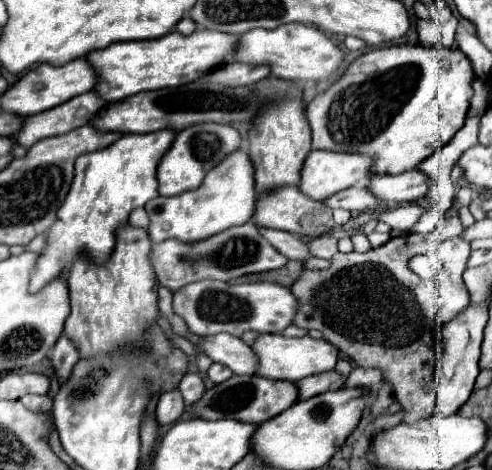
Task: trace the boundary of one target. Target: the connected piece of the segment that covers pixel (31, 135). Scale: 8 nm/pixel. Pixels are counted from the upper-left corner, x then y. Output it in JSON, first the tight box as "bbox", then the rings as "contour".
{"bbox":[16,91,106,147],"contour":[[[94,91],[76,95],[68,103],[62,103],[38,115],[30,115],[24,127],[16,133],[16,143],[22,147],[32,147],[40,139],[46,139],[52,135],[64,135],[76,127],[90,123],[92,117],[96,117],[96,113],[104,105],[106,101]]]}

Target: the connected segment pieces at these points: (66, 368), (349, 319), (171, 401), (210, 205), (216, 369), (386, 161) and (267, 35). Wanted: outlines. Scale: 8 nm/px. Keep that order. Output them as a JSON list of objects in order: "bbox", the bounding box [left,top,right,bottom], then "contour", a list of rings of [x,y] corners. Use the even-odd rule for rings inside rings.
[{"bbox":[50,335,80,385],"contour":[[[62,335],[58,339],[58,343],[54,345],[54,349],[50,351],[52,369],[54,369],[54,375],[56,375],[60,385],[64,385],[64,381],[68,381],[68,377],[72,375],[72,369],[74,369],[78,359],[80,359],[80,355],[78,355],[76,345],[66,335]]]},{"bbox":[290,233,436,423],"contour":[[[408,233],[392,237],[386,245],[370,249],[368,253],[336,253],[332,265],[322,271],[304,269],[298,281],[290,287],[298,299],[298,311],[294,325],[304,329],[318,329],[324,333],[324,339],[336,345],[338,351],[356,361],[358,367],[380,367],[384,371],[384,381],[392,383],[396,399],[404,407],[402,423],[414,423],[434,413],[436,405],[436,353],[434,353],[434,335],[436,325],[426,323],[426,315],[418,307],[410,289],[400,285],[394,279],[394,267],[408,267],[408,261],[416,255],[416,243],[422,241],[420,235]]]},{"bbox":[156,389,184,425],"contour":[[[178,389],[162,393],[158,407],[156,407],[156,417],[160,425],[170,425],[176,423],[184,413],[184,399]]]},{"bbox":[144,147,256,243],"contour":[[[240,147],[230,157],[224,157],[224,161],[220,161],[220,165],[216,165],[216,169],[210,169],[198,189],[184,191],[184,193],[174,195],[174,197],[156,197],[156,199],[148,201],[148,205],[144,209],[150,217],[150,239],[154,243],[164,241],[164,239],[178,239],[178,241],[194,243],[194,241],[202,241],[206,237],[212,237],[216,233],[222,233],[224,229],[228,229],[232,225],[248,223],[252,213],[254,213],[254,207],[252,207],[254,203],[256,203],[256,191],[254,191],[252,161],[248,161],[246,149]]]},{"bbox":[208,363,234,385],"contour":[[[212,363],[212,367],[208,369],[208,379],[214,383],[214,385],[218,385],[218,383],[222,383],[222,381],[226,381],[226,379],[230,379],[234,373],[228,369],[228,367],[224,367],[224,365],[220,365],[220,363]]]},{"bbox":[306,45,476,173],"contour":[[[392,45],[392,47],[382,47],[382,49],[374,49],[368,51],[364,55],[360,55],[344,73],[342,79],[338,79],[328,91],[324,91],[322,95],[318,95],[306,109],[306,117],[310,121],[310,129],[312,129],[312,147],[314,149],[328,149],[328,151],[346,151],[346,153],[362,153],[362,155],[370,155],[374,159],[374,167],[372,173],[404,173],[406,169],[416,169],[428,155],[436,153],[436,149],[440,149],[444,143],[448,143],[456,131],[460,131],[464,127],[464,119],[466,113],[470,109],[470,101],[472,101],[472,81],[476,79],[474,69],[470,59],[454,45],[454,47],[442,47],[442,45],[434,45],[434,47],[426,47],[426,45]]]},{"bbox":[238,23,344,81],"contour":[[[288,23],[276,29],[252,29],[238,39],[238,63],[270,65],[274,77],[288,81],[324,81],[334,71],[338,71],[344,61],[344,51],[334,41],[330,41],[320,29],[304,23]]]}]

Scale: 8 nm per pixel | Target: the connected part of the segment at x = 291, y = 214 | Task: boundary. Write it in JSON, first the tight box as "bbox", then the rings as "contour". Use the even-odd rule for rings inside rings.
{"bbox":[254,187,334,237],"contour":[[[282,187],[282,189],[270,191],[262,197],[258,197],[254,223],[260,227],[272,227],[272,229],[288,231],[288,233],[302,235],[302,237],[320,237],[320,235],[332,231],[332,227],[334,227],[332,209],[320,201],[310,199],[308,195],[298,191],[298,187]]]}

